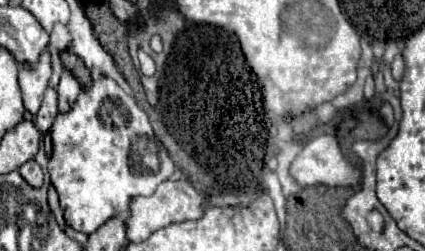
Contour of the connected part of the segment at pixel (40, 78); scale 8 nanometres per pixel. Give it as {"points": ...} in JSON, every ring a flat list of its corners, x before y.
{"points":[[47,46,41,52,41,58,37,64,21,64,19,68,19,88,23,96,23,106,31,114,37,114,43,92,47,90,49,78,51,78,51,54]]}

